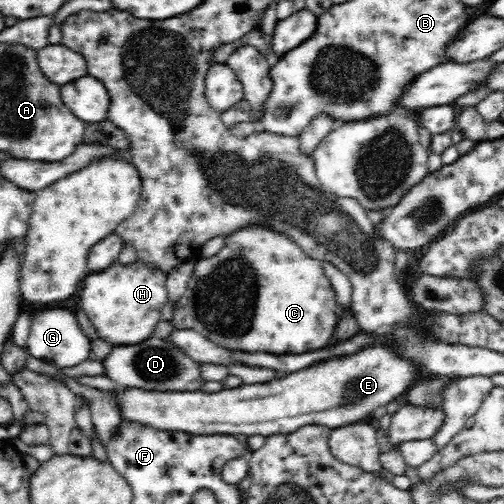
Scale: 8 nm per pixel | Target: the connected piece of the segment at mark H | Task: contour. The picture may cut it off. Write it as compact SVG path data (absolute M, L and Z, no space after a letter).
M146 262L132 264L112 264L109 268L98 272L91 272L83 280L83 287L79 290L80 306L86 312L97 328L99 338L114 345L136 344L150 337L158 321L161 320L161 310L168 302L167 274L162 268L157 268Z

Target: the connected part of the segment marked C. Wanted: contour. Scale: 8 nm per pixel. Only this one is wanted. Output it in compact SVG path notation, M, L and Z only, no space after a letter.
M250 226L226 236L224 248L211 257L196 257L192 274L182 296L182 329L188 328L226 350L264 352L264 354L298 354L330 345L332 328L340 310L335 290L323 270L323 261L301 251L289 238L267 226Z

